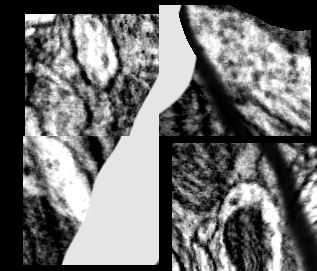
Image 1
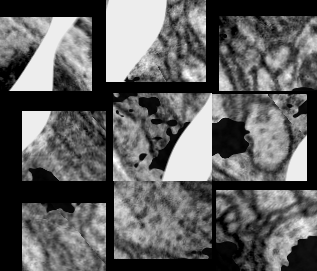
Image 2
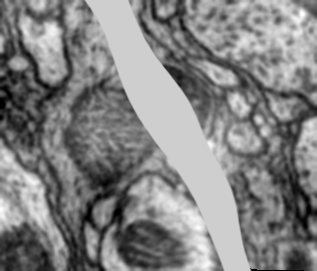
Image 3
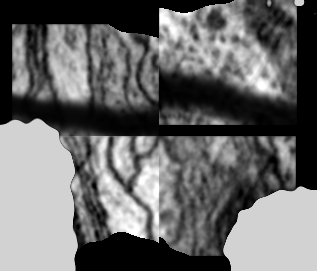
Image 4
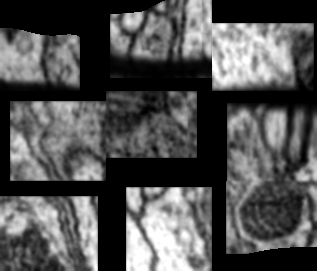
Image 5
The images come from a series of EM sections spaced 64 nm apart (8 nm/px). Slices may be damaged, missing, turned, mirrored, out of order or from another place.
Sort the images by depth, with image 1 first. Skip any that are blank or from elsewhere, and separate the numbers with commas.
1, 2, 3, 4, 5

